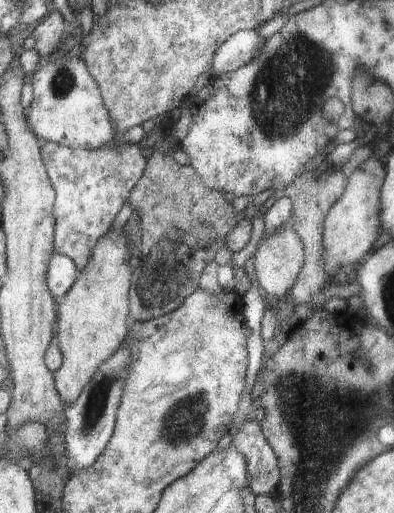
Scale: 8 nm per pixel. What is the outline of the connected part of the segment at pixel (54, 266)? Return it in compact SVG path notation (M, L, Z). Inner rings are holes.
M56 251L50 264L48 280L57 299L64 298L77 285L81 271L77 262L65 254Z

